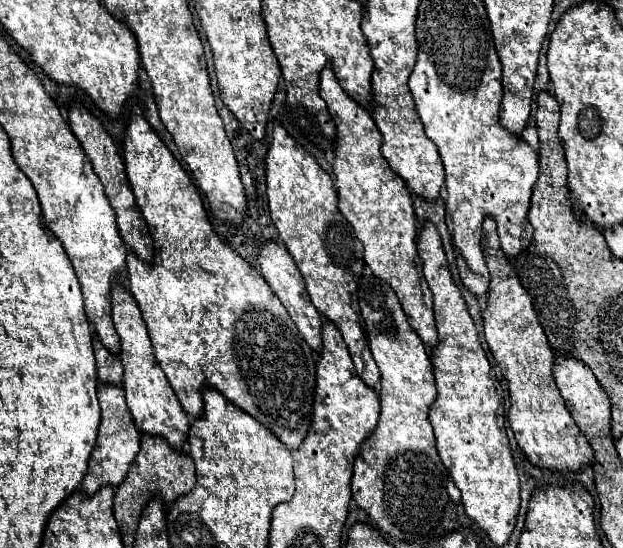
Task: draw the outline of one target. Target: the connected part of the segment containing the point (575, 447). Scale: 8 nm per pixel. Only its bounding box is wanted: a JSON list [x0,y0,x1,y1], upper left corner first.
[481,217,593,471]

